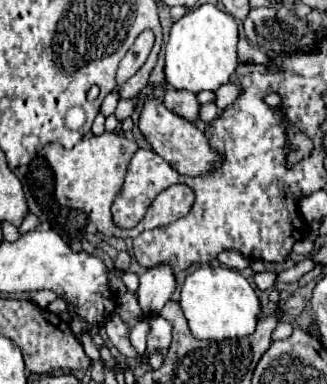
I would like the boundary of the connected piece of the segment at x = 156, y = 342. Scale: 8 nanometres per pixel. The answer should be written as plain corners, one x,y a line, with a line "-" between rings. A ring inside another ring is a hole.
159,314
151,316
151,326
149,326
149,332
147,332
147,350
163,350
163,348
169,348
171,344
171,324
161,318

